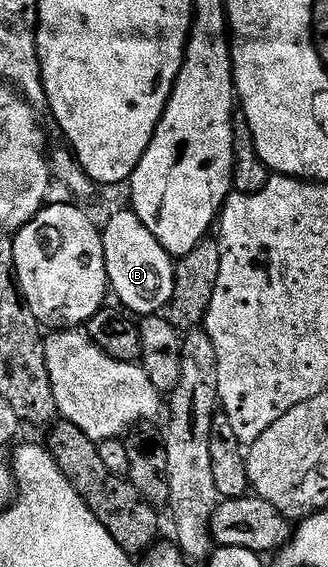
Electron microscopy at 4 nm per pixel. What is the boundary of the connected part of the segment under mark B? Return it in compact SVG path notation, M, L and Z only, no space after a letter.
M130 209L117 212L107 224L102 224L101 234L107 282L113 295L124 303L120 304L139 317L162 312L173 297L176 260L164 249L161 241L157 241L157 237L145 229L143 222Z

